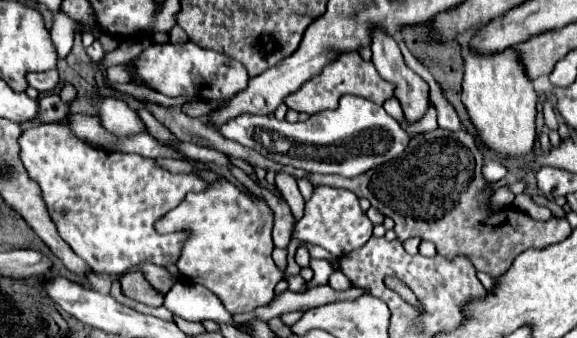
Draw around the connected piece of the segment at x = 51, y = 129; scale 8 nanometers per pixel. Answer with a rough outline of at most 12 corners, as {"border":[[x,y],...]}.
{"border":[[18,138],[62,240],[92,272],[166,266],[154,222],[208,182],[82,142]]}

